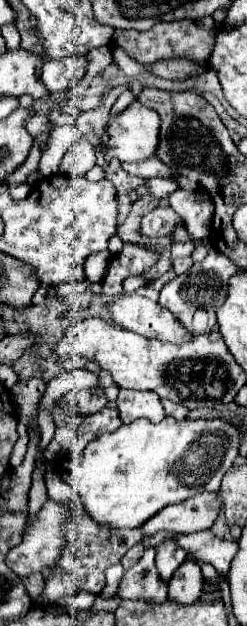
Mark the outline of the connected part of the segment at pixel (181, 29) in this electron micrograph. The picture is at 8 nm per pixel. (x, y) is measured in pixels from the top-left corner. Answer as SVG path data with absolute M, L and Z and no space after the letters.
M173 20L173 22L159 22L151 30L137 32L137 30L117 30L113 36L113 44L123 48L133 60L137 60L141 66L151 68L153 64L161 60L171 58L187 58L193 62L199 62L205 70L209 68L209 58L213 54L215 36L221 28L215 24L213 28L203 28L193 20Z

